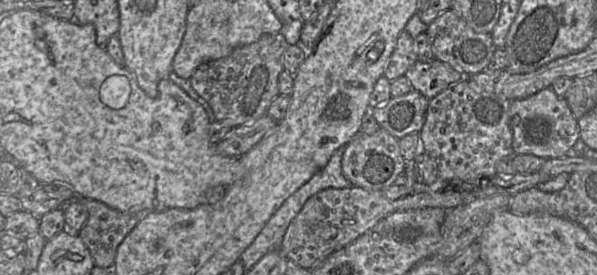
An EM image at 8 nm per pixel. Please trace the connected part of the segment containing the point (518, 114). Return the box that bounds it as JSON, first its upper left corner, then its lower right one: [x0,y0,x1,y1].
[509,88,579,160]

